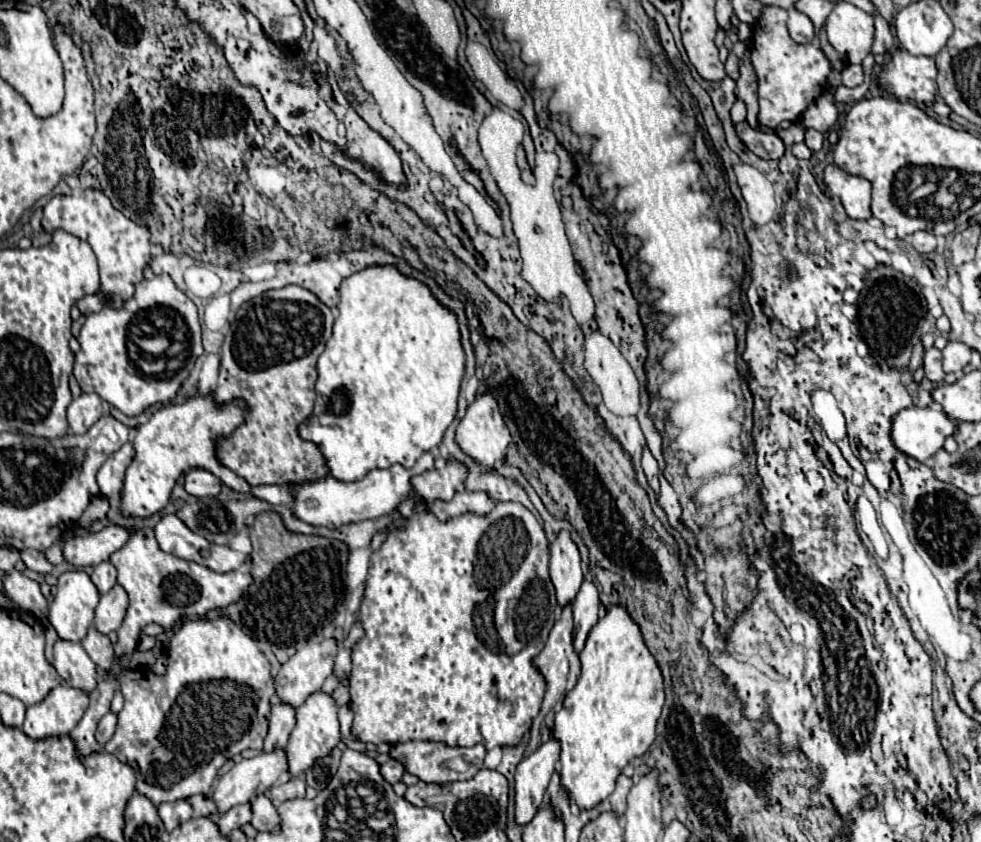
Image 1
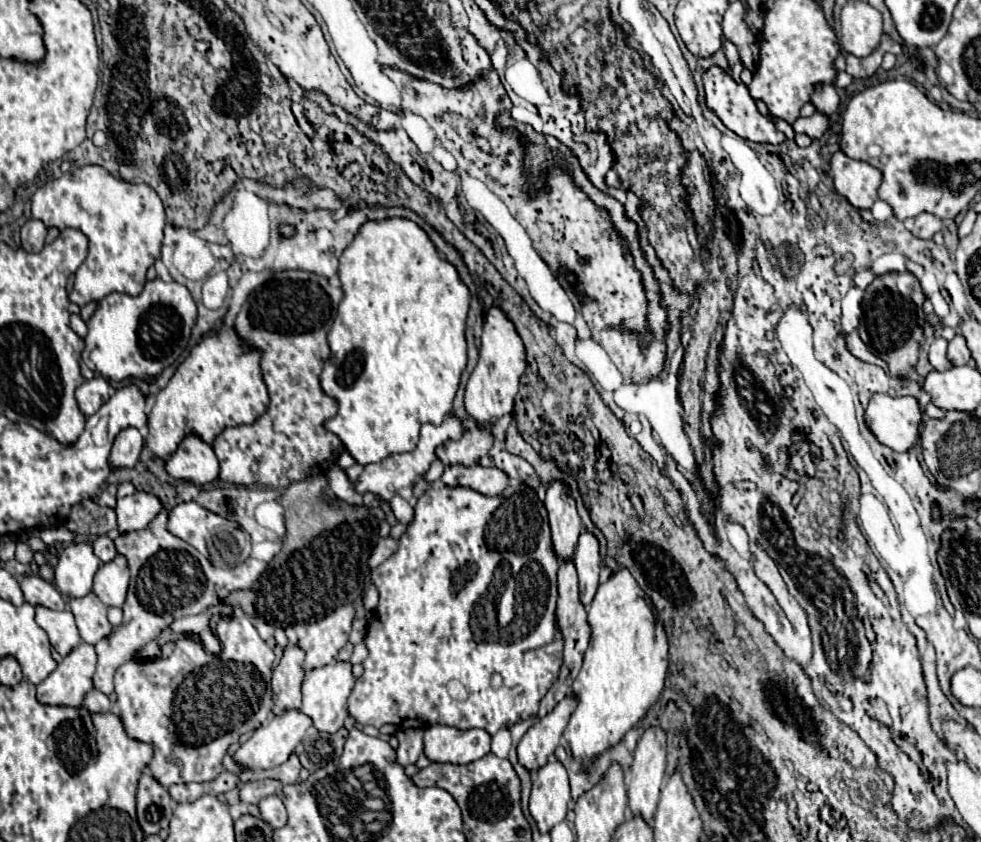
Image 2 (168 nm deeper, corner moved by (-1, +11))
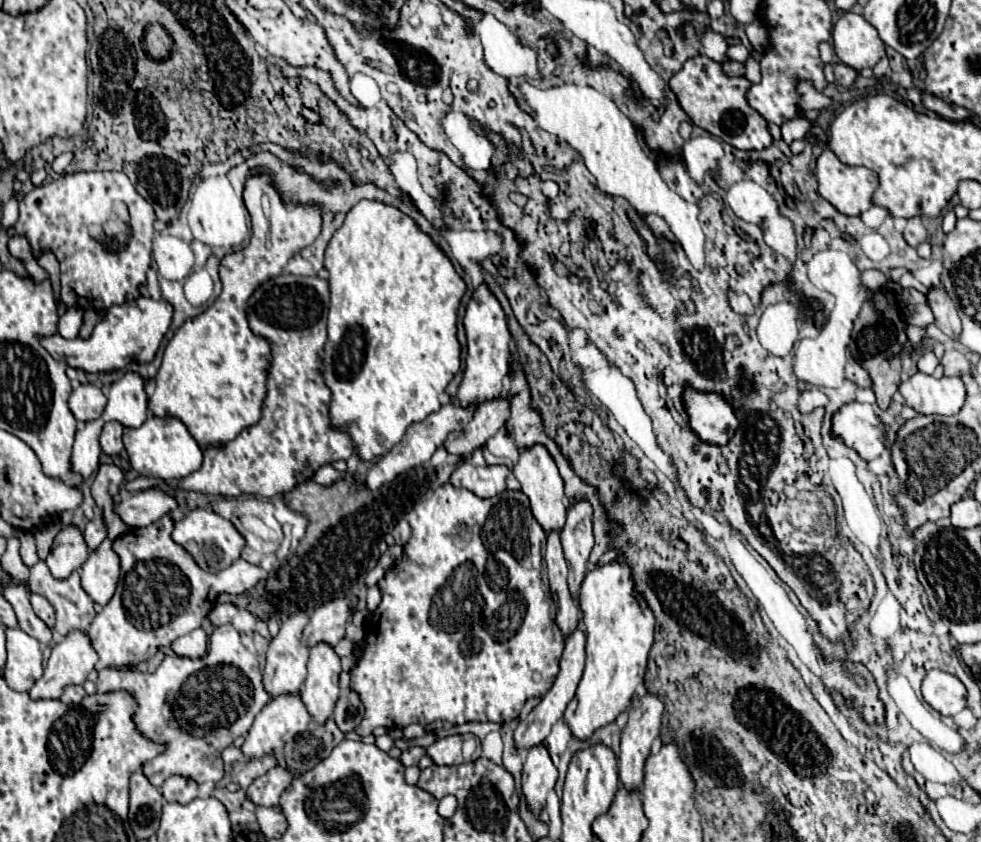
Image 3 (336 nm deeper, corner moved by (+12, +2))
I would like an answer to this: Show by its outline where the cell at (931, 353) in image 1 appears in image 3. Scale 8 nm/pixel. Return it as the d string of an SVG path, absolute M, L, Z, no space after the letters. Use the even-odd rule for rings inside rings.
M928 350L928 352L924 352L924 354L920 356L920 360L918 360L918 370L924 372L924 374L932 374L938 364L940 364L940 360L936 358L936 354L934 354L932 350Z

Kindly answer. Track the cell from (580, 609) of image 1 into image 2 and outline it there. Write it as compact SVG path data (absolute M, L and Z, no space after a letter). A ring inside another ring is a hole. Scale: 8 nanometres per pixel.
M581 531L579 541L575 545L573 561L579 573L579 589L583 605L589 605L595 597L595 589L599 585L599 569L601 569L601 555L599 555L599 541L593 533Z

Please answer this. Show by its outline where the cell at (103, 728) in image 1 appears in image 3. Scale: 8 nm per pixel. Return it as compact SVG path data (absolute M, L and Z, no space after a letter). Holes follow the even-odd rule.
M68 686L60 700L66 702L66 704L78 704L78 702L82 702L84 696L86 696L86 692L84 692L82 686Z

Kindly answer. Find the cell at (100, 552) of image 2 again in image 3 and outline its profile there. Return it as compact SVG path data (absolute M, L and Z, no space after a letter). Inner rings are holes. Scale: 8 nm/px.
M92 520L84 530L84 540L88 544L88 550L96 550L106 538L106 526L102 520Z

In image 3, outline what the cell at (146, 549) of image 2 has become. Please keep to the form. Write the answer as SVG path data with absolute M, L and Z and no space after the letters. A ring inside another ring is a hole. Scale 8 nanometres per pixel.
M162 516L158 522L146 528L128 530L122 534L122 538L112 542L112 550L118 554L122 566L120 582L116 594L102 608L102 612L96 614L88 630L90 642L100 656L95 665L97 671L121 666L132 670L138 662L154 656L158 646L168 646L178 636L200 628L220 592L244 594L246 590L254 588L258 580L268 576L268 572L264 572L260 566L242 558L218 574L206 574L202 568L198 568L192 556L188 556L186 550L170 538L170 532L172 520Z

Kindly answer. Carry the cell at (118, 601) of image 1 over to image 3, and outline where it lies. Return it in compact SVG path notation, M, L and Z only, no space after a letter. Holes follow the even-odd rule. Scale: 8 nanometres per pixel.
M106 538L98 550L90 552L80 570L82 588L100 606L106 606L106 602L114 596L120 576L120 560L110 546L112 540Z

